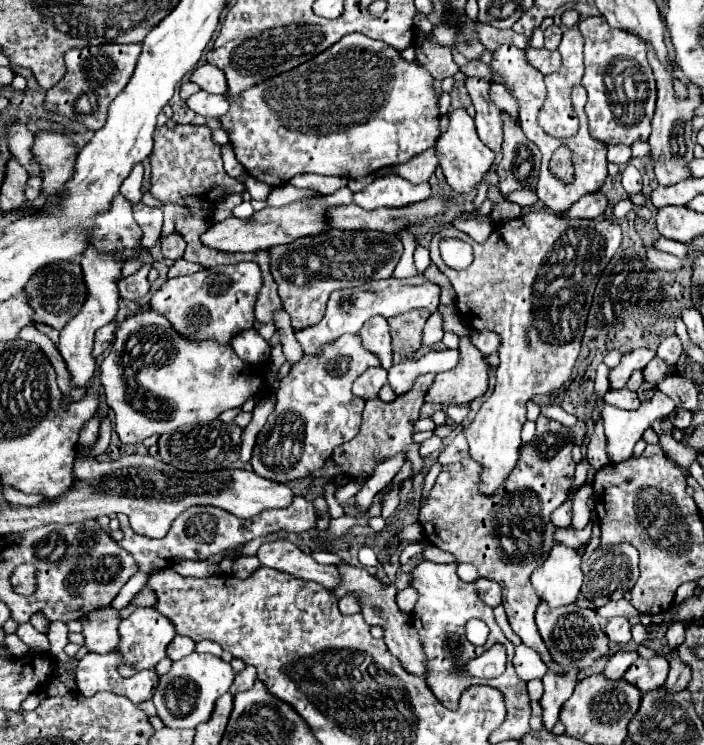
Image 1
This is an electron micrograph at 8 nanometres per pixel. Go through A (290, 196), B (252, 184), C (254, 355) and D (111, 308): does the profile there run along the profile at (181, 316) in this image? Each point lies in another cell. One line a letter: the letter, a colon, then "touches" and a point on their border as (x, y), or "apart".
A: apart
B: apart
C: touches (239, 331)
D: apart

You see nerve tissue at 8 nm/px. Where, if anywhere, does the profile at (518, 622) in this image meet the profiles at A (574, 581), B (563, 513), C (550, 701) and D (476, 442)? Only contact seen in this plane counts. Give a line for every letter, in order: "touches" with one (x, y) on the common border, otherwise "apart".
A: touches (535, 570)
B: touches (555, 510)
C: touches (558, 674)
D: touches (480, 473)

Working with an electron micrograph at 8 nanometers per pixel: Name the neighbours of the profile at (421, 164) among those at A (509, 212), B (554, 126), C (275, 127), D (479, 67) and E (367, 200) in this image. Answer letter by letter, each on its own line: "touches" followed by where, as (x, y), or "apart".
A: apart
B: apart
C: touches (413, 156)
D: apart
E: touches (410, 181)

